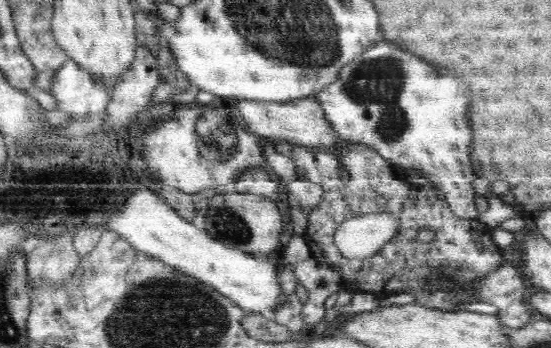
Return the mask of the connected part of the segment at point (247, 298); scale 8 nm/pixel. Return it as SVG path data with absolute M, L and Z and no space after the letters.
M141 186L139 192L125 202L125 208L119 210L113 220L109 220L109 226L137 250L199 279L240 308L245 308L245 311L262 314L274 312L281 306L281 298L285 298L285 292L277 288L279 282L273 264L259 262L246 251L235 250L211 238L199 222L190 222L175 212L169 203L161 202L161 198L145 186Z

